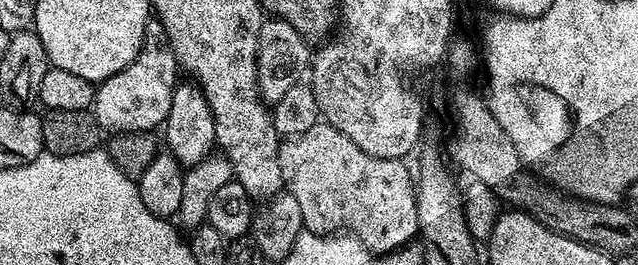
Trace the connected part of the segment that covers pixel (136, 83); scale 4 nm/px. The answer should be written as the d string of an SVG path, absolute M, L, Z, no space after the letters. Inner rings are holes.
M156 17L150 18L149 24L145 26L145 43L141 46L141 51L135 57L135 61L128 63L119 73L96 84L91 110L97 123L109 133L153 131L160 128L165 122L167 113L171 113L171 97L179 82L177 71L179 72L179 64L169 44L164 25Z

